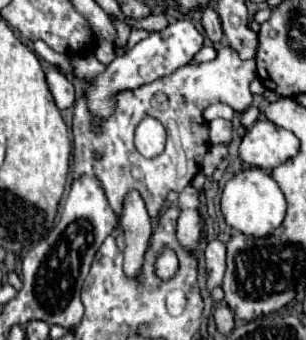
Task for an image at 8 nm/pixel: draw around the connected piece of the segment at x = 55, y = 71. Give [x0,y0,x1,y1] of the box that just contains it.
[46,67,74,109]

